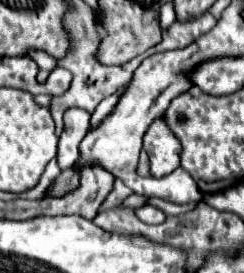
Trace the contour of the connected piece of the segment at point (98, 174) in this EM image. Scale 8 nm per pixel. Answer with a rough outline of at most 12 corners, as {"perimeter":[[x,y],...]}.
{"perimeter":[[85,168],[77,192],[27,200],[27,218],[81,214],[93,220],[113,188],[103,168]]}

